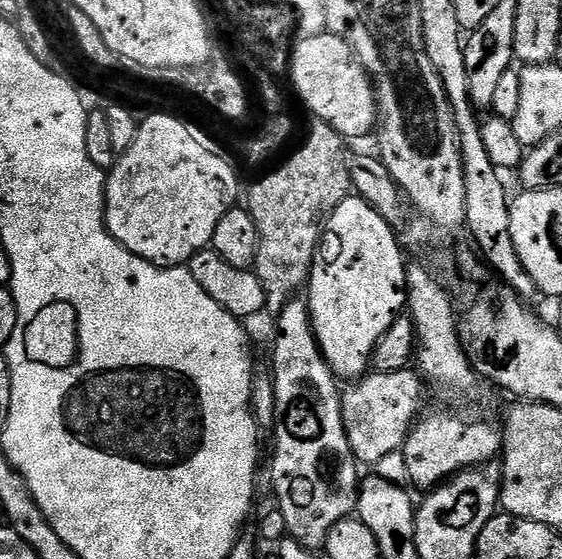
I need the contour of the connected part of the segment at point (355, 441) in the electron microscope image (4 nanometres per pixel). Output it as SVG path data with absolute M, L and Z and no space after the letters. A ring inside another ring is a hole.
M417 370L374 371L351 382L342 391L342 420L352 453L359 464L375 465L393 451L401 451L420 412L427 384Z

